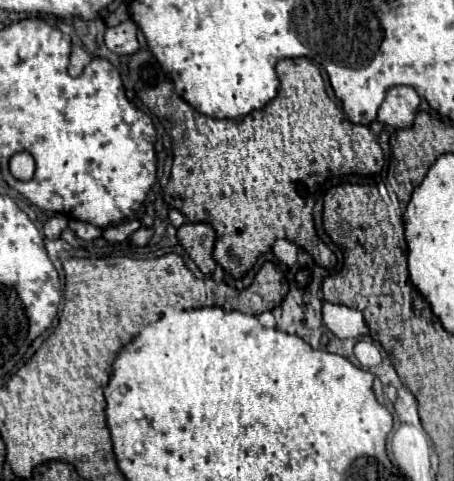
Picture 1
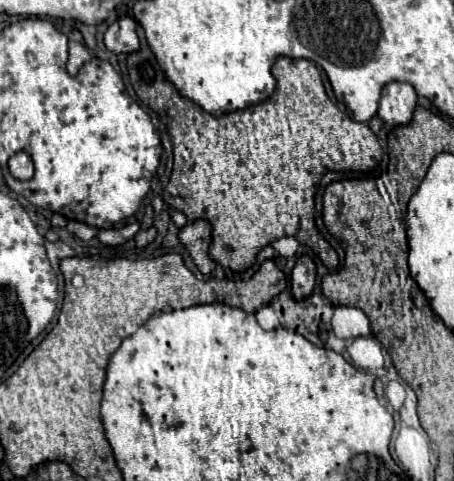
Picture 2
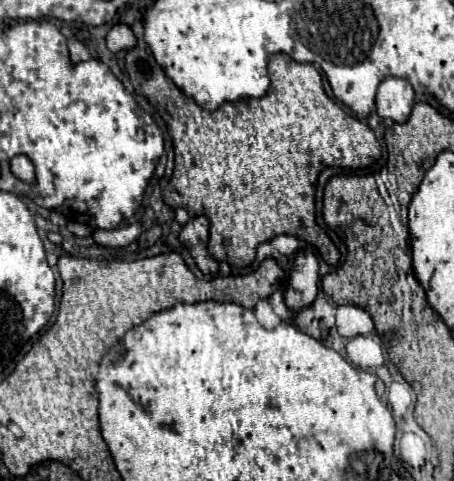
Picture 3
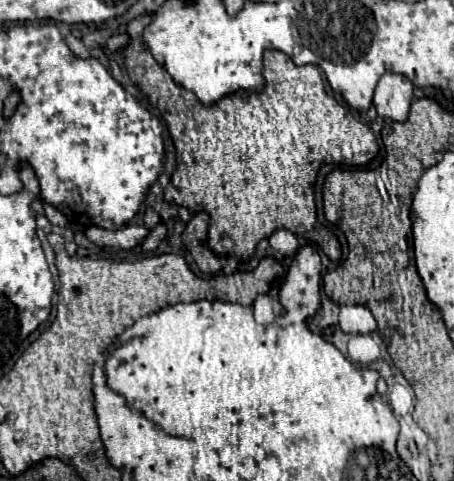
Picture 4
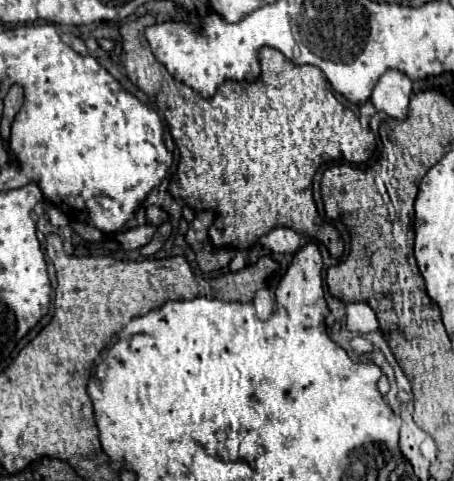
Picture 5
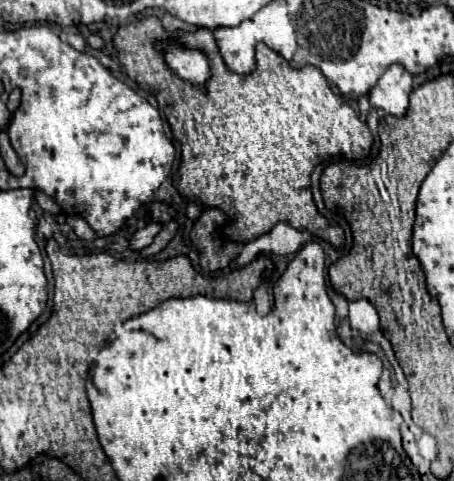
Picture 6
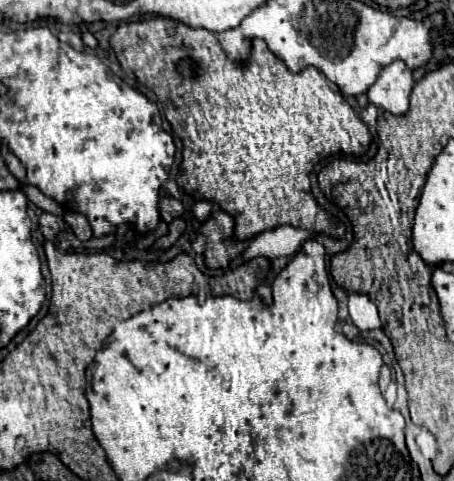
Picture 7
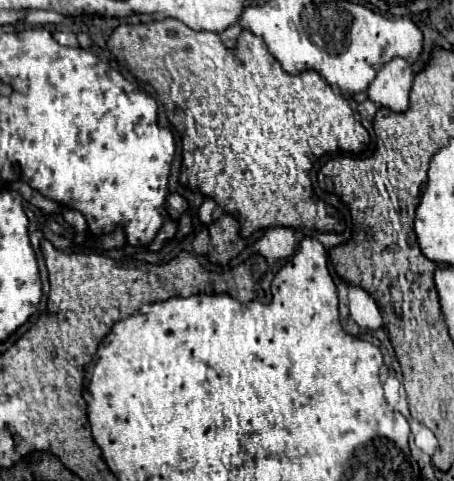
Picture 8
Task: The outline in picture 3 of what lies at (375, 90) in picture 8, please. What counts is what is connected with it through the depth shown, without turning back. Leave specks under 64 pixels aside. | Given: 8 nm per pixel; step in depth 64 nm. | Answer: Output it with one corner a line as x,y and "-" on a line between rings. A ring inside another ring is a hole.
384,78
378,96
376,112
380,118
390,118
394,122
408,120
414,106
414,88
404,78

